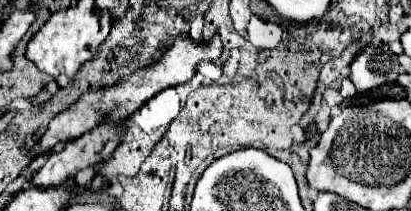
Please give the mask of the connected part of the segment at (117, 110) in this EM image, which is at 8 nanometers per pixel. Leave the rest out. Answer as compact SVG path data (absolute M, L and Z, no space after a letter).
M182 33L174 39L174 43L164 51L164 55L160 57L160 61L154 61L150 65L146 65L146 69L138 69L138 73L132 73L130 77L124 77L122 81L118 81L118 85L110 85L106 89L98 89L98 91L88 91L84 93L74 105L70 105L68 109L64 109L62 113L58 113L50 125L48 131L44 133L44 137L40 139L40 143L32 149L32 157L52 151L56 145L80 137L82 133L94 129L98 125L98 121L108 119L108 121L118 121L124 117L130 117L136 109L140 109L150 97L154 97L156 93L174 87L174 85L182 85L186 81L190 81L196 73L196 65L204 59L208 61L216 61L222 55L222 41L218 37L218 33L208 41L192 41L188 35L182 37Z

